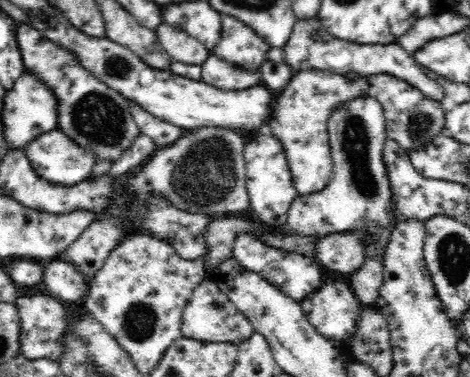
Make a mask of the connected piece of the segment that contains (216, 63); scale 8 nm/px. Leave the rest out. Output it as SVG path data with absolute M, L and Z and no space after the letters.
M214 54L208 56L206 63L201 66L200 73L200 80L224 91L248 89L255 86L260 77L260 71L248 72L237 69Z

